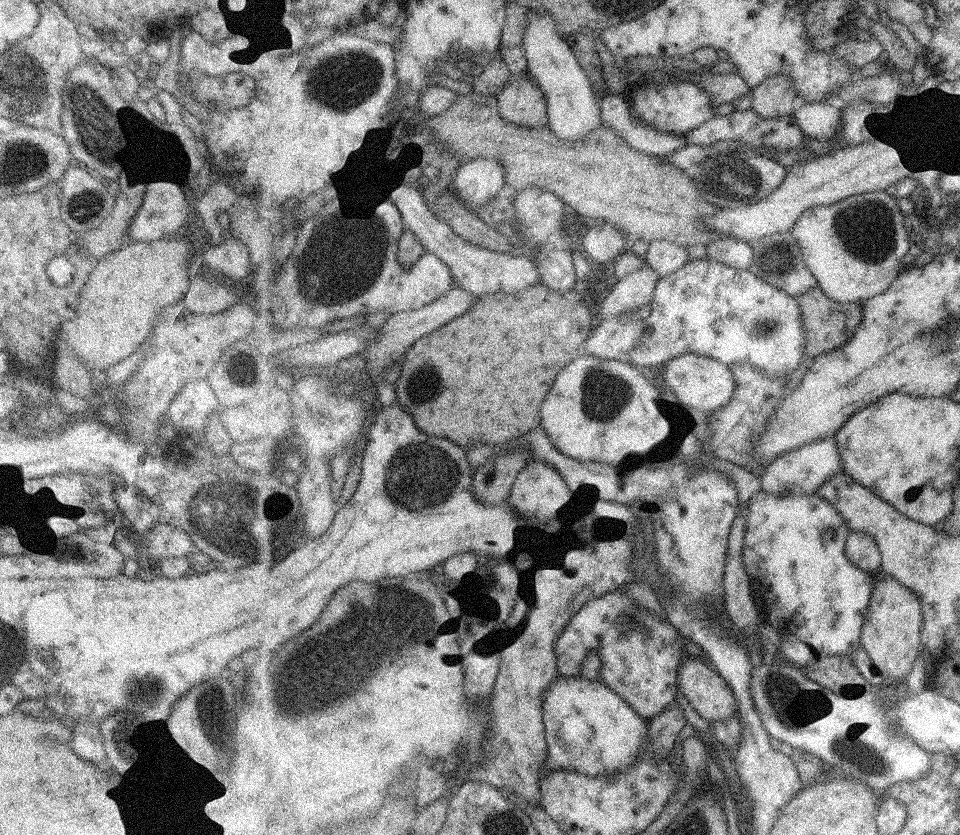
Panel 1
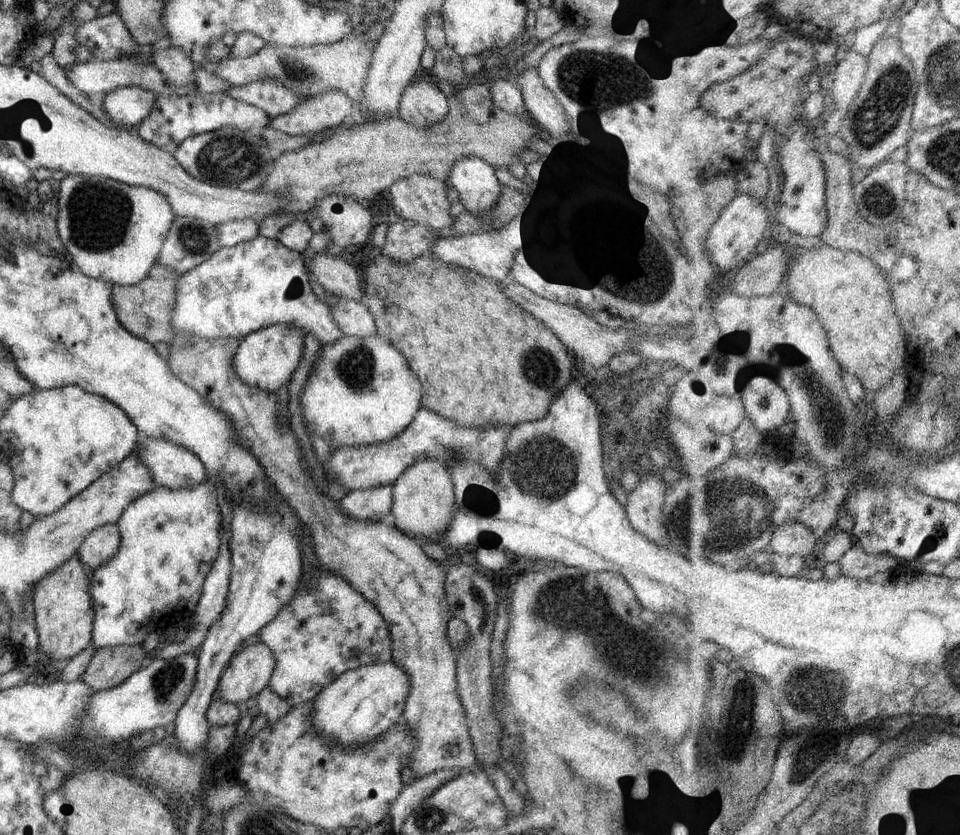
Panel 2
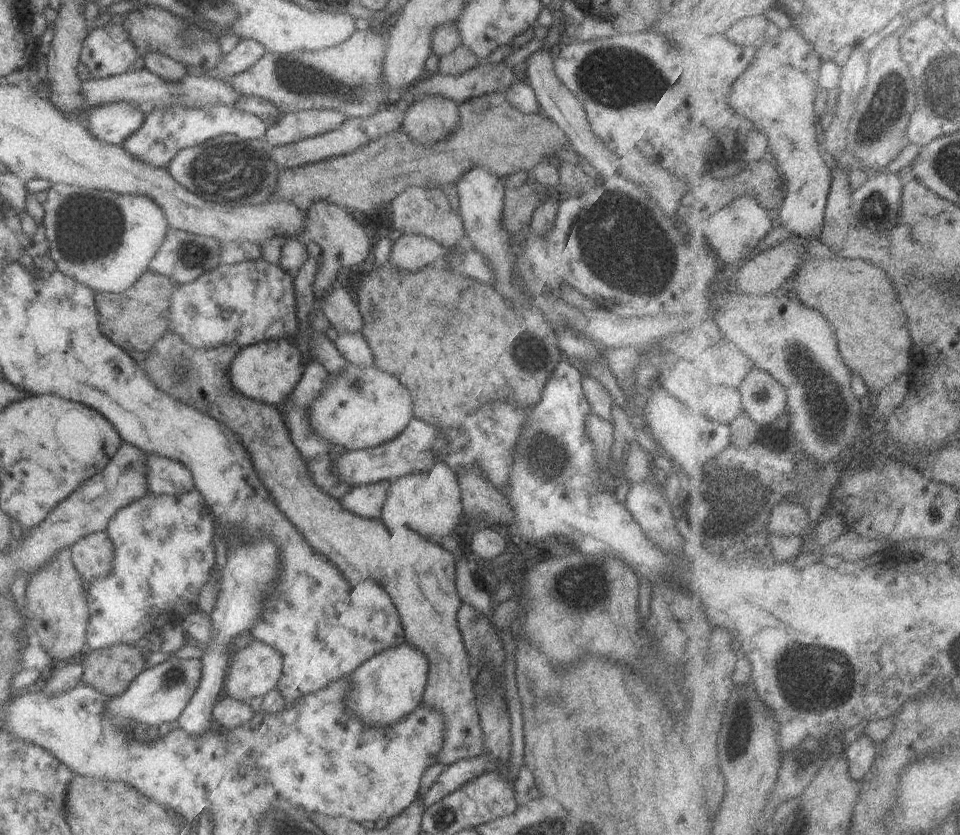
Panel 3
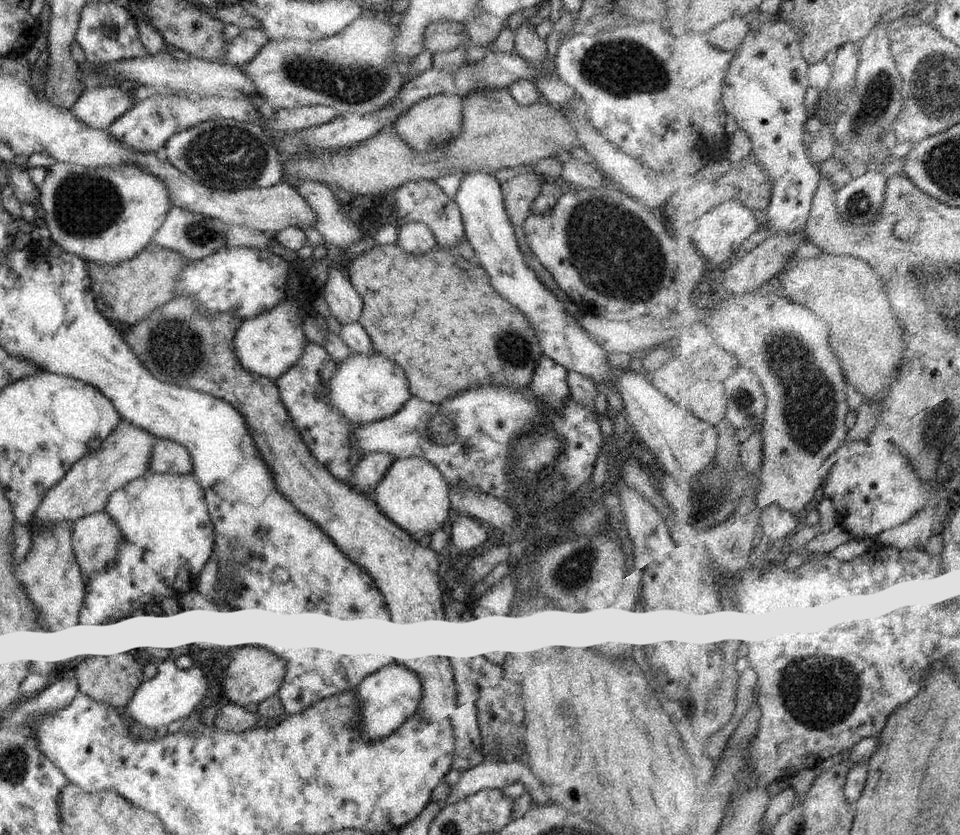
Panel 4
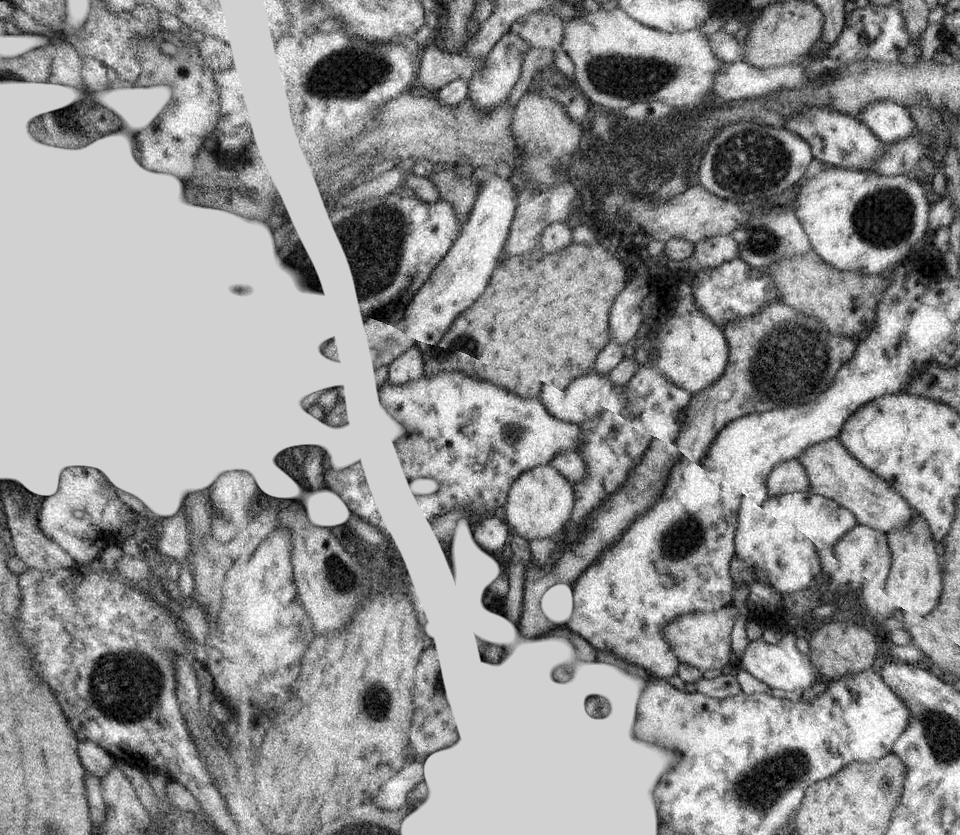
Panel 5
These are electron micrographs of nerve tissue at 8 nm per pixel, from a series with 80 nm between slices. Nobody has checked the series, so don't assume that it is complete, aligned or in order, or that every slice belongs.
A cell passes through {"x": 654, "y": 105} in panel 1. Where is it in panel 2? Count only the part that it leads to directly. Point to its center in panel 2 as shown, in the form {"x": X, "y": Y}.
{"x": 274, "y": 100}

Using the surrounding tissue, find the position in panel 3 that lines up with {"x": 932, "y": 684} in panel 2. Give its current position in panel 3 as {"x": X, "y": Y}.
{"x": 934, "y": 673}

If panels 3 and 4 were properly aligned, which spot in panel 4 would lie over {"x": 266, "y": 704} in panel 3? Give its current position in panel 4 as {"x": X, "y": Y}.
{"x": 264, "y": 715}

